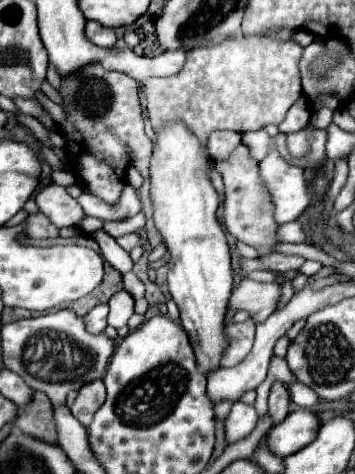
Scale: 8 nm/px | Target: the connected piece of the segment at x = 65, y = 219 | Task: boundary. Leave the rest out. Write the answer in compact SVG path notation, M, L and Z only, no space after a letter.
M49 184L43 190L37 192L35 202L39 210L57 226L57 228L73 228L79 224L79 220L85 216L83 208L77 204L75 198L67 194L65 186Z

